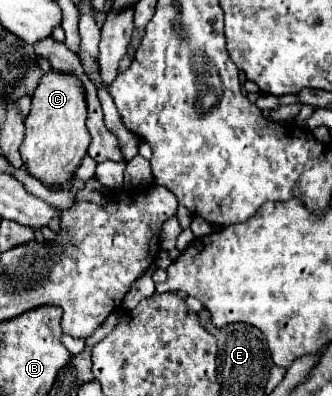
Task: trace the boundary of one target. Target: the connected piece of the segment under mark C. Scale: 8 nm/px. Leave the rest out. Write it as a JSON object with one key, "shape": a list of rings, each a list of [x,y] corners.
{"shape":[[[47,72],[33,94],[31,112],[25,118],[25,140],[21,144],[21,158],[27,172],[33,178],[41,180],[49,190],[69,184],[75,170],[81,166],[91,144],[85,120],[85,94],[81,94],[77,78],[65,78],[65,74],[61,72]]]}

